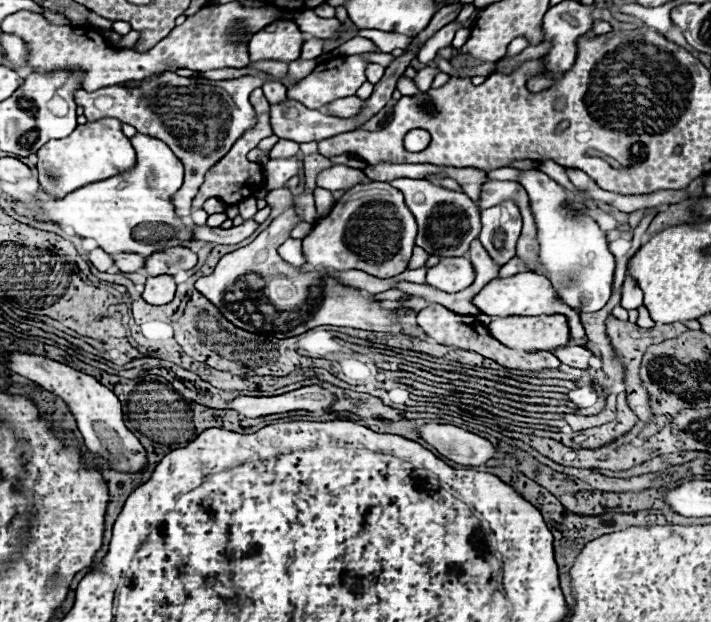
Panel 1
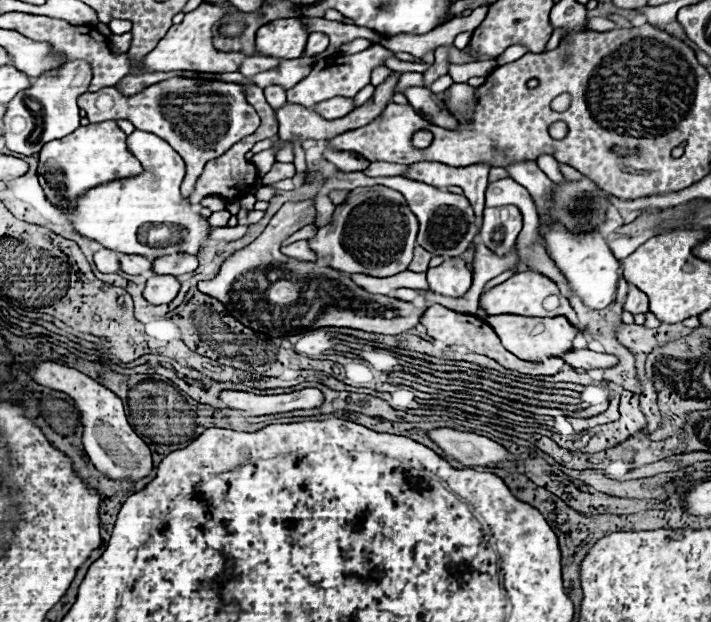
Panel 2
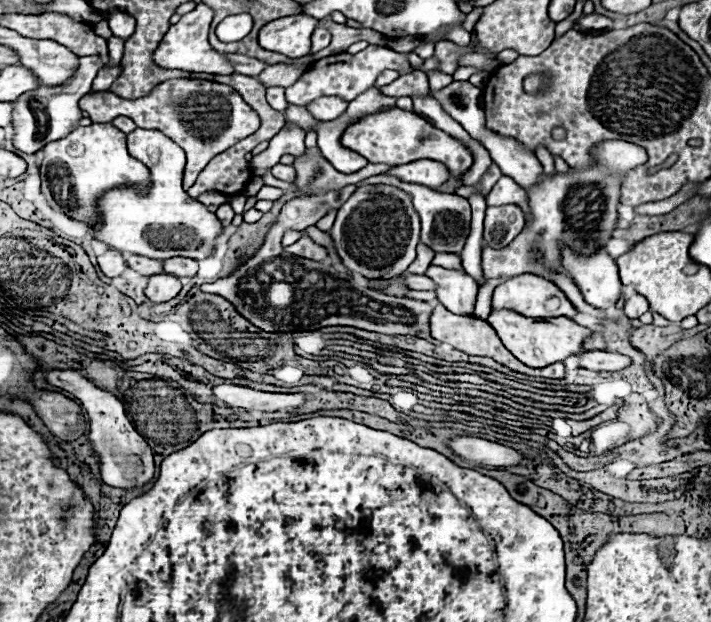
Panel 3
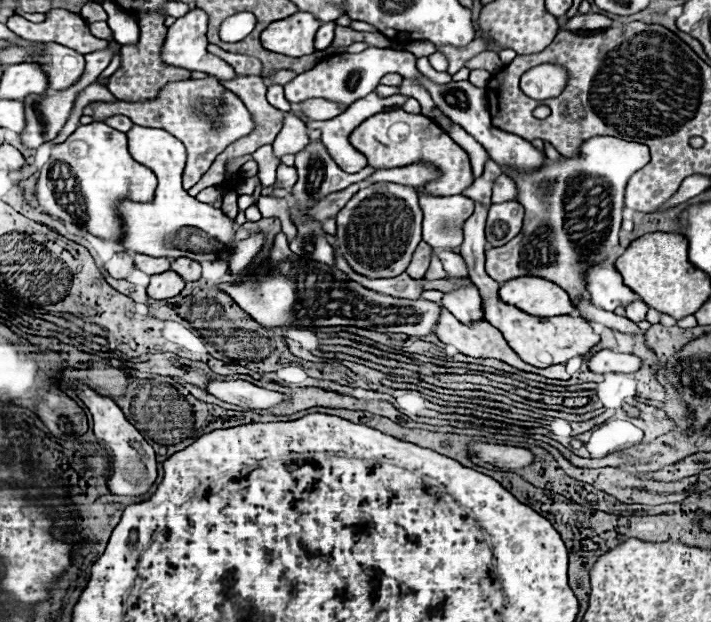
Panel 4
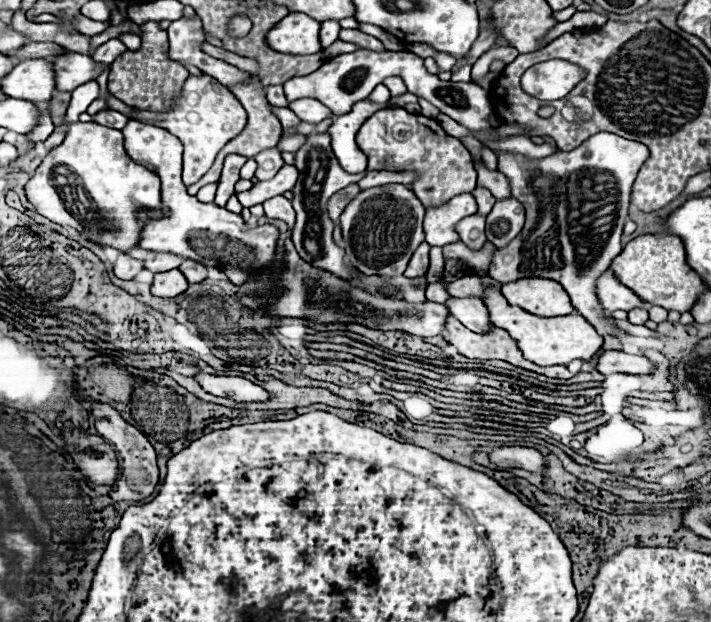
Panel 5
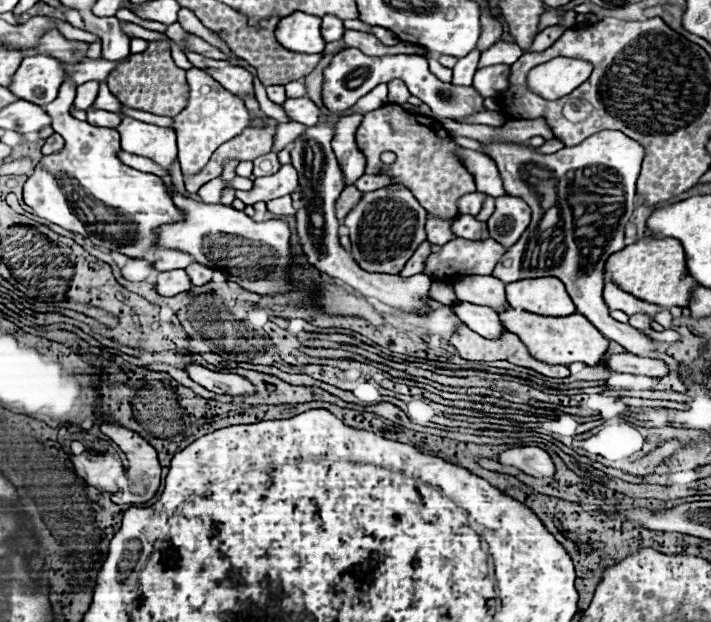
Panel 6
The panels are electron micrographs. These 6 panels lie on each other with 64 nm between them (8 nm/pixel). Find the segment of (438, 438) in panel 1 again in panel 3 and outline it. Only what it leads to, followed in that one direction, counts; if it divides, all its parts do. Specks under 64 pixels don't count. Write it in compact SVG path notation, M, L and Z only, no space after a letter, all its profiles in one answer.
M454 438L450 440L450 448L468 462L488 464L496 468L518 466L522 462L522 452L502 446L498 442L490 442L484 438Z

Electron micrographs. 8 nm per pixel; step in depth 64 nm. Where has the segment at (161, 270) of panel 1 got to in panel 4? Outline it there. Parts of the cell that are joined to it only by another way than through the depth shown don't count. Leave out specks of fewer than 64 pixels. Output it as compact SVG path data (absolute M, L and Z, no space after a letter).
M176 258L176 260L172 262L172 270L178 272L186 282L198 280L198 278L200 278L200 272L202 272L200 264L194 262L194 260L190 260L190 258Z

